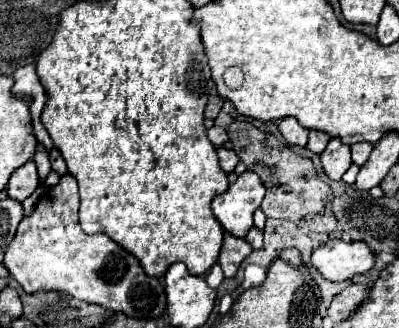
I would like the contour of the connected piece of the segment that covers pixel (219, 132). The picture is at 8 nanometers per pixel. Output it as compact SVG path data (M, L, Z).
M214 125L212 129L208 129L208 139L212 141L214 147L220 147L220 145L224 145L228 141L228 133L226 133L224 127L216 127Z

